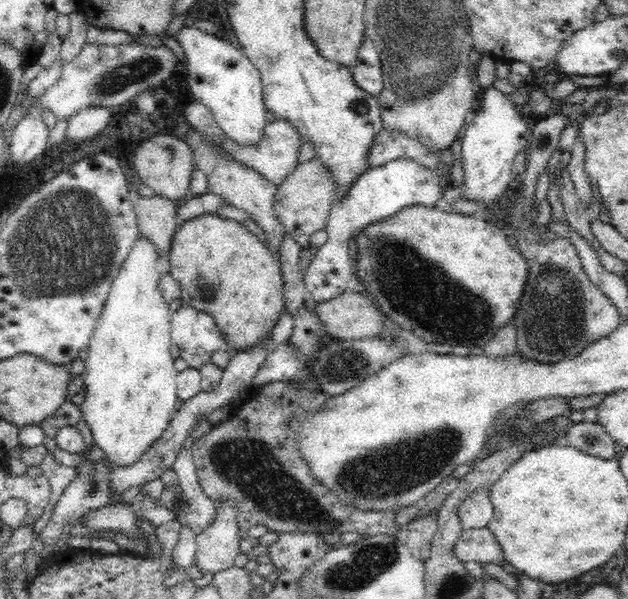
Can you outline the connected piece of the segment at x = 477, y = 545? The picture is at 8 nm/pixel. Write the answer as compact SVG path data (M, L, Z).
M488 527L461 531L453 552L464 564L473 561L493 565L505 563L503 548Z

